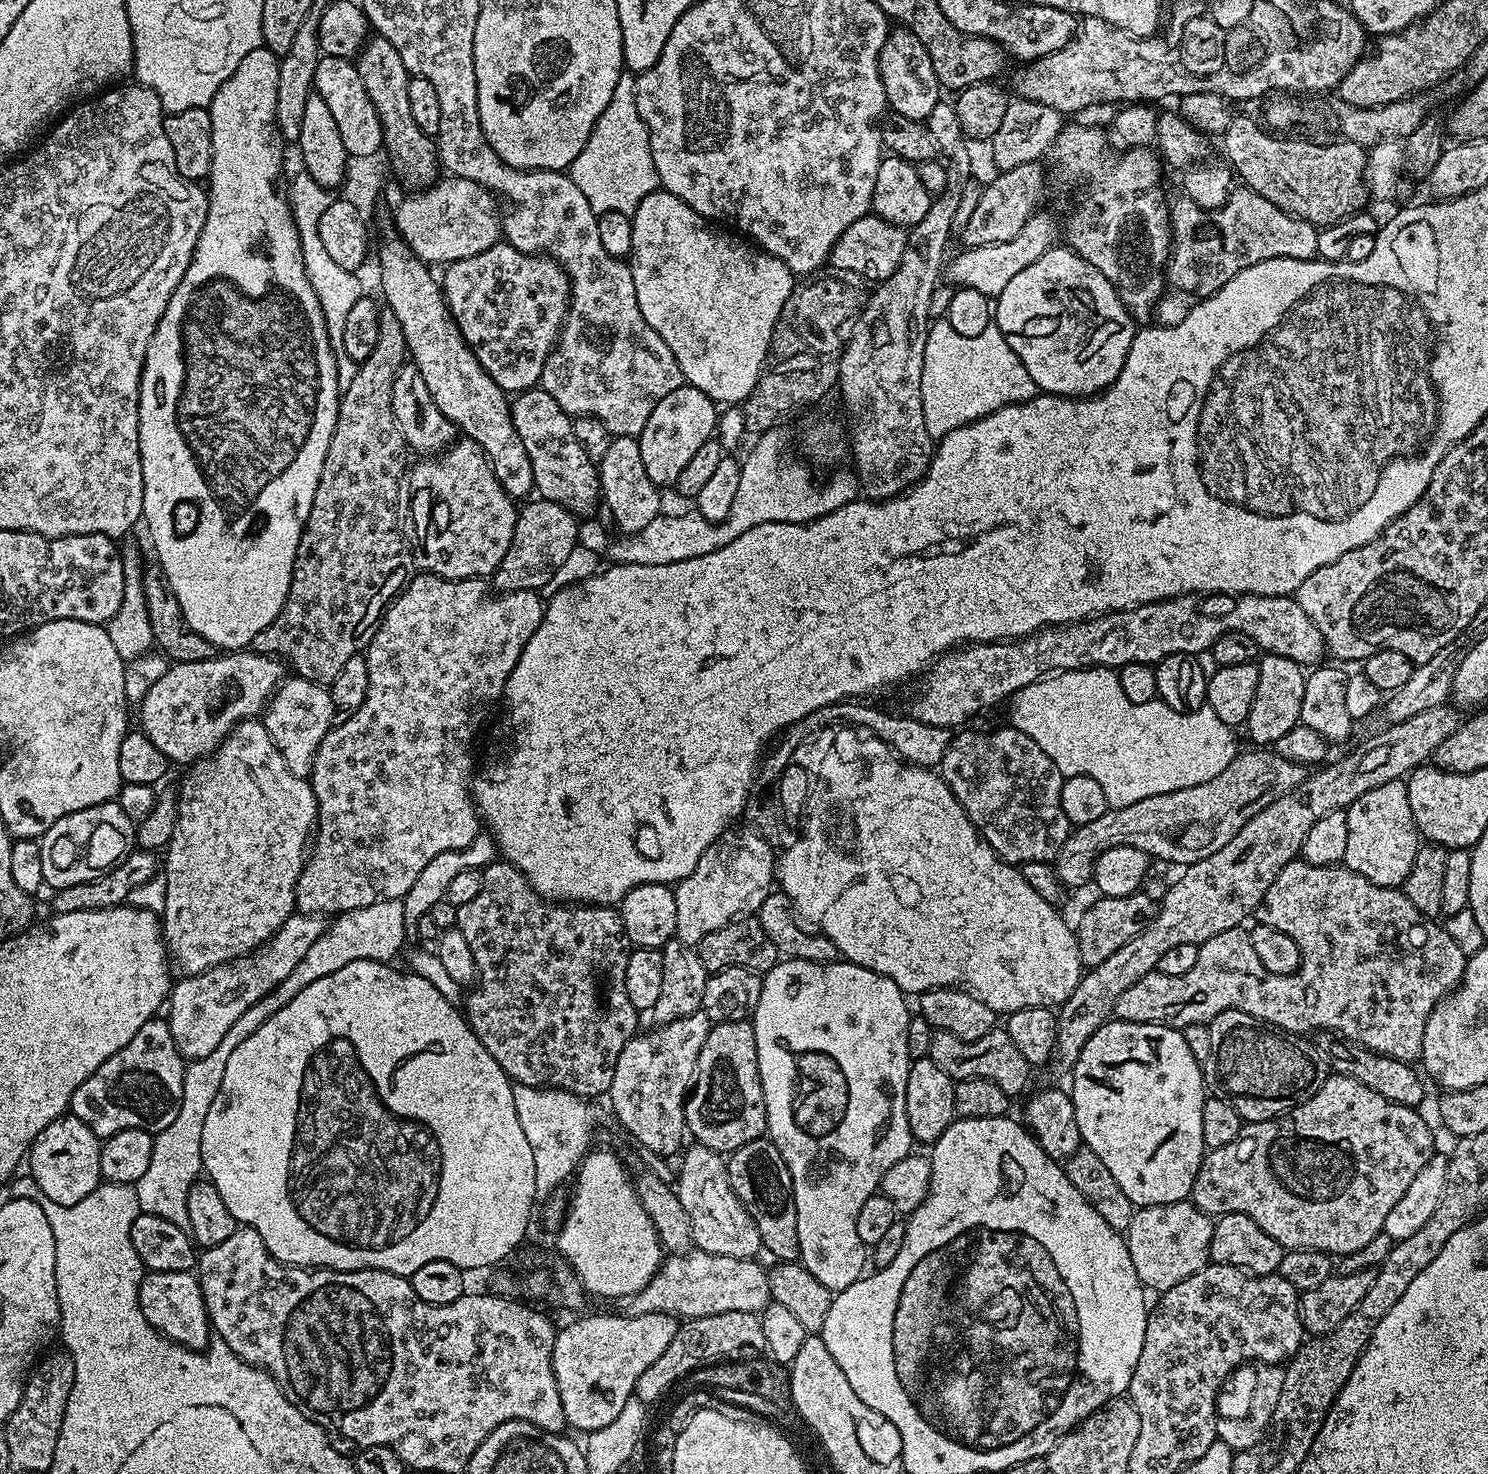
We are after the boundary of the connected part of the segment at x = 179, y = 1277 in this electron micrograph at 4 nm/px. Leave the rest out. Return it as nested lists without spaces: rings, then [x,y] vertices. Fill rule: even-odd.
[[[148,1272],[140,1284],[140,1309],[146,1322],[168,1340],[193,1350],[207,1349],[210,1321],[200,1292],[200,1281],[192,1272]]]

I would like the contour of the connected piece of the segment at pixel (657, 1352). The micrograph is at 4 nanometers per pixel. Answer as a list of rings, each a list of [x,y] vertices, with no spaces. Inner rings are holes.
[[[661,1312],[638,1314],[630,1316],[584,1316],[581,1320],[572,1320],[565,1328],[561,1327],[556,1333],[552,1365],[554,1378],[558,1382],[558,1394],[562,1398],[562,1410],[567,1427],[577,1428],[581,1434],[594,1430],[602,1430],[602,1426],[610,1426],[614,1418],[626,1406],[628,1400],[633,1399],[638,1378],[662,1358],[666,1346],[674,1342],[674,1334],[678,1327],[677,1317]]]

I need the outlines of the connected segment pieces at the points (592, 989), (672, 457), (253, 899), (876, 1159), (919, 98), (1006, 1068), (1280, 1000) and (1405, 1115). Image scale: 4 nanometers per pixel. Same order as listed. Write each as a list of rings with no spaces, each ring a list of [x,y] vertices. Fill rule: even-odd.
[[[493,862],[482,871],[482,890],[471,902],[461,904],[457,910],[455,928],[462,930],[466,943],[470,945],[470,954],[474,954],[476,963],[476,980],[480,988],[473,987],[466,996],[466,1019],[472,1028],[472,1033],[480,1039],[482,1046],[502,1066],[508,1079],[535,1088],[561,1088],[581,1098],[604,1096],[614,1082],[614,1066],[618,1066],[618,1054],[637,1035],[636,1019],[638,1013],[635,1006],[626,995],[626,962],[630,945],[628,935],[619,911],[615,907],[603,904],[578,904],[575,902],[553,902],[539,896],[530,886],[527,878],[510,863]]]
[[[685,383],[678,390],[670,390],[658,406],[654,406],[654,414],[646,422],[646,426],[639,434],[640,449],[642,450],[642,464],[646,466],[646,474],[657,486],[675,485],[678,474],[690,462],[702,442],[713,439],[717,431],[718,405],[702,390]]]
[[[259,719],[236,725],[210,758],[195,761],[185,772],[184,785],[178,788],[174,834],[162,856],[166,880],[162,931],[171,963],[181,977],[197,976],[261,948],[296,912],[296,883],[316,827],[311,783],[290,774],[286,758],[278,754],[274,738]]]
[[[784,958],[776,963],[769,972],[763,973],[762,994],[758,998],[758,1006],[756,1007],[755,1014],[750,1017],[750,1023],[754,1030],[754,1042],[758,1050],[758,1070],[760,1071],[760,1081],[762,1082],[762,1094],[766,1102],[766,1122],[768,1123],[766,1136],[767,1139],[772,1141],[773,1146],[778,1150],[778,1154],[782,1154],[782,1162],[786,1162],[786,1170],[790,1170],[790,1182],[794,1190],[794,1206],[798,1210],[799,1263],[803,1264],[806,1270],[810,1270],[810,1274],[814,1274],[814,1278],[818,1278],[818,1282],[822,1282],[822,1286],[826,1286],[834,1294],[853,1287],[866,1272],[866,1269],[864,1269],[864,1260],[866,1264],[866,1245],[862,1242],[862,1238],[858,1238],[858,1210],[862,1210],[866,1198],[877,1195],[882,1178],[886,1174],[886,1170],[890,1170],[890,1166],[895,1166],[896,1163],[902,1162],[902,1158],[909,1156],[914,1148],[914,1141],[910,1134],[910,1122],[906,1122],[906,1082],[908,1081],[908,1066],[910,1063],[908,1051],[906,1050],[906,1030],[908,1029],[910,1011],[908,1012],[908,1004],[904,1000],[907,1000],[906,994],[897,984],[890,982],[890,978],[886,978],[874,970],[866,970],[866,966],[858,966],[857,964],[849,964],[847,962],[819,964],[818,962],[810,962],[809,960]]]
[[[896,26],[889,31],[880,55],[880,73],[882,86],[888,95],[889,109],[895,115],[927,121],[930,110],[934,110],[934,106],[941,103],[942,89],[938,74],[934,74],[934,62],[930,62],[926,46],[918,42],[918,38],[907,26]]]
[[[1004,1030],[982,1034],[982,1038],[974,1038],[974,1042],[954,1038],[954,1034],[933,1031],[927,1059],[932,1060],[934,1066],[946,1070],[946,1074],[950,1074],[955,1081],[966,1078],[986,1078],[990,1082],[998,1082],[998,1087],[1006,1090],[1009,1098],[1016,1098],[1016,1095],[1028,1084],[1030,1065],[1014,1047],[1014,1042],[1010,1042],[1008,1033]]]
[[[1303,858],[1292,860],[1286,866],[1282,866],[1278,878],[1274,878],[1274,882],[1270,882],[1270,890],[1266,890],[1262,902],[1256,907],[1254,916],[1259,923],[1274,926],[1274,930],[1278,930],[1282,934],[1290,934],[1290,938],[1294,938],[1300,951],[1300,970],[1298,972],[1293,975],[1278,975],[1266,970],[1254,953],[1253,946],[1247,942],[1247,931],[1242,928],[1232,928],[1229,931],[1223,931],[1222,934],[1216,934],[1200,945],[1198,961],[1189,973],[1170,975],[1162,974],[1157,970],[1146,974],[1146,978],[1138,978],[1138,982],[1134,982],[1134,986],[1130,986],[1130,990],[1119,995],[1118,1002],[1112,1010],[1112,1016],[1131,1024],[1167,1024],[1182,1030],[1187,1025],[1207,1023],[1227,1009],[1242,1010],[1243,1013],[1250,1014],[1255,1021],[1276,1027],[1280,1031],[1293,1032],[1296,1035],[1310,1034],[1308,1032],[1312,1030],[1314,1030],[1313,1032],[1330,1032],[1337,1037],[1351,1040],[1353,1044],[1360,1044],[1369,1052],[1377,1052],[1383,1056],[1393,1056],[1399,1060],[1412,1062],[1419,1057],[1422,1050],[1426,1022],[1430,1018],[1434,1006],[1460,985],[1460,979],[1464,973],[1466,963],[1464,951],[1458,947],[1458,942],[1454,942],[1454,938],[1450,938],[1443,923],[1422,915],[1418,906],[1414,906],[1414,902],[1410,902],[1410,898],[1406,898],[1406,894],[1400,888],[1374,886],[1374,882],[1362,878],[1362,874],[1354,874],[1354,870],[1343,866],[1334,864],[1314,866],[1307,864]]]
[[[1330,1074],[1322,1082],[1318,1094],[1306,1098],[1306,1102],[1296,1104],[1289,1112],[1284,1112],[1269,1120],[1253,1120],[1245,1123],[1238,1130],[1238,1138],[1234,1138],[1234,1142],[1211,1149],[1205,1155],[1198,1174],[1194,1178],[1190,1199],[1196,1207],[1201,1208],[1207,1216],[1213,1218],[1219,1218],[1226,1214],[1246,1214],[1246,1218],[1254,1218],[1254,1222],[1258,1222],[1258,1226],[1262,1226],[1262,1230],[1266,1230],[1266,1234],[1270,1234],[1270,1238],[1274,1238],[1274,1242],[1278,1242],[1286,1250],[1312,1249],[1329,1253],[1336,1258],[1354,1254],[1354,1250],[1360,1250],[1379,1232],[1383,1232],[1390,1210],[1394,1210],[1398,1198],[1402,1198],[1402,1194],[1406,1194],[1410,1182],[1414,1182],[1414,1178],[1422,1170],[1422,1166],[1426,1166],[1426,1162],[1430,1162],[1430,1158],[1437,1151],[1436,1140],[1432,1137],[1432,1128],[1418,1113],[1416,1108],[1408,1108],[1404,1104],[1390,1102],[1386,1098],[1382,1098],[1382,1094],[1378,1094],[1378,1090],[1370,1090],[1370,1086],[1366,1086],[1354,1078]]]

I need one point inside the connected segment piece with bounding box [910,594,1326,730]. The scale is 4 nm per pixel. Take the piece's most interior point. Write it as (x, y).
(957, 684)

